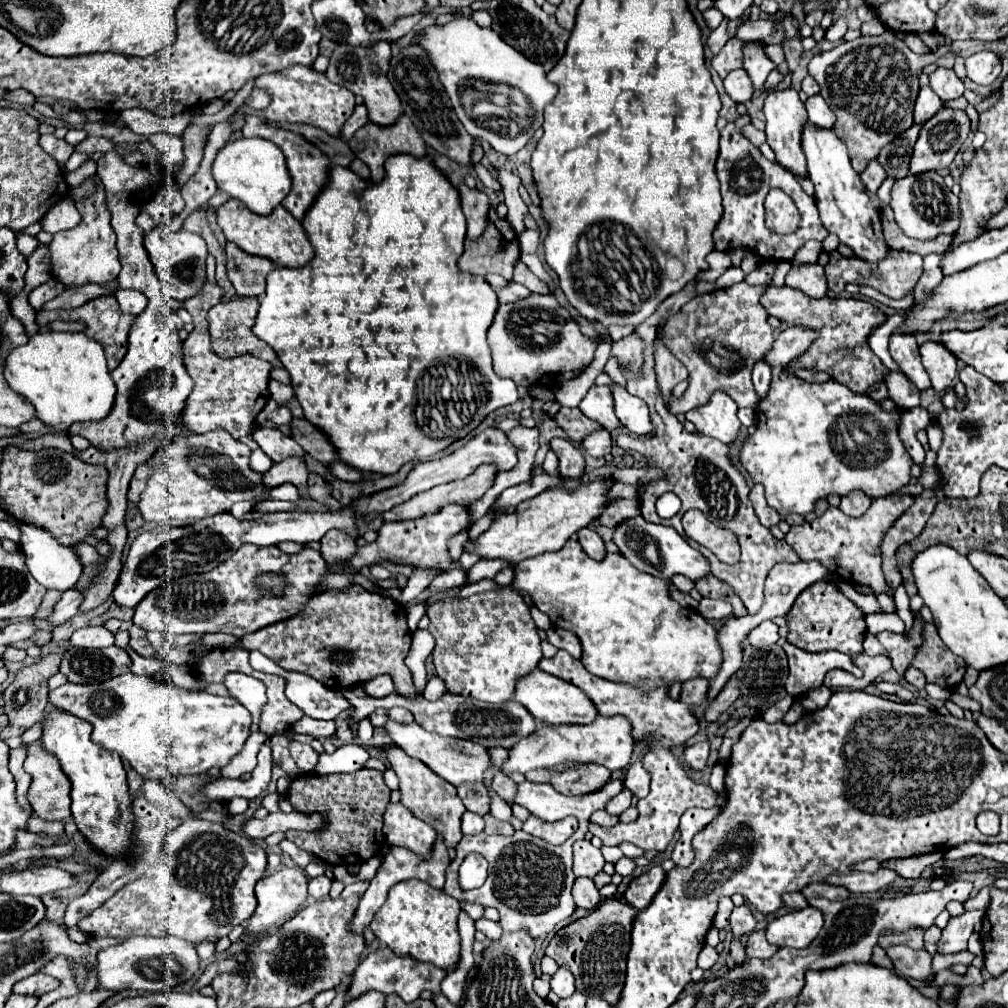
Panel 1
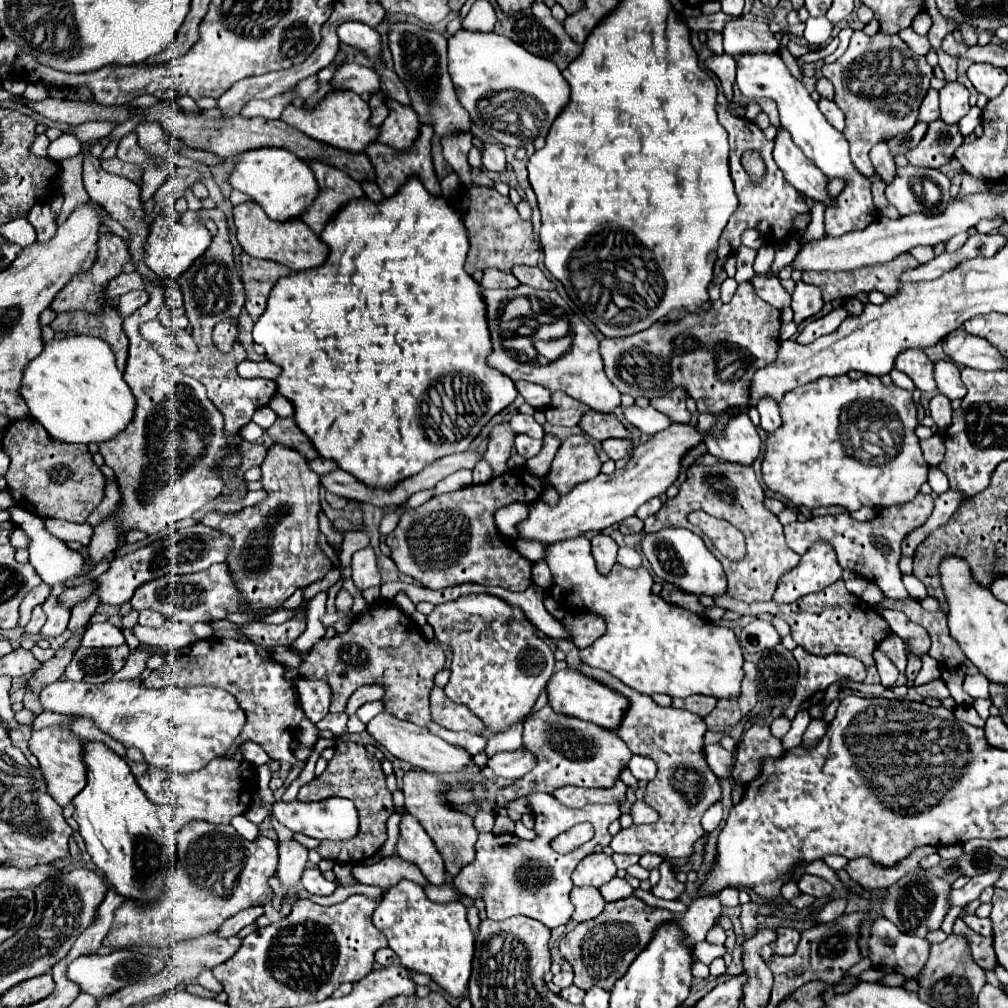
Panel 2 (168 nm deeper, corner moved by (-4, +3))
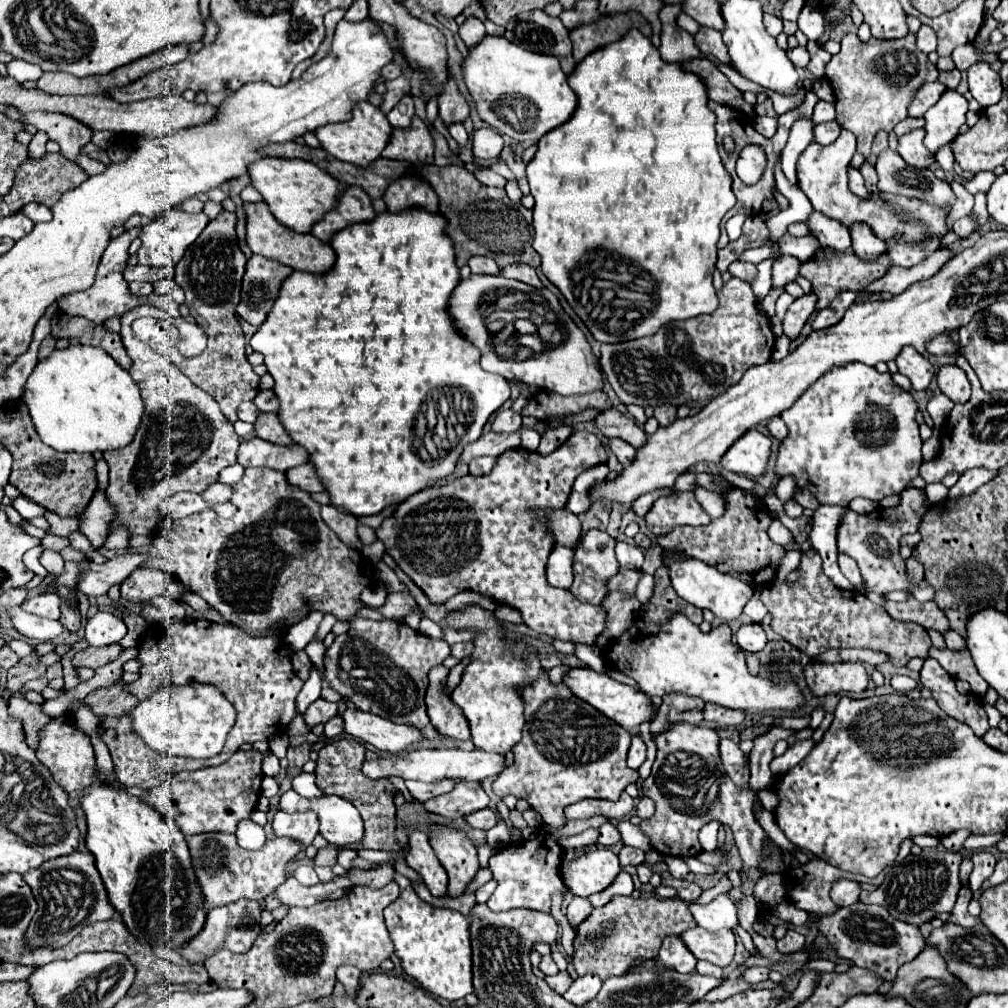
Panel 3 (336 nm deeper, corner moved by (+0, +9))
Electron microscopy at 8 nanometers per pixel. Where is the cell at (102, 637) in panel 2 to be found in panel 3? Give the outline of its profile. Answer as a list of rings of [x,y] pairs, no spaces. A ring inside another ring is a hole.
[[[107,611],[95,613],[85,625],[85,641],[93,647],[117,643],[125,637],[125,633],[127,633],[127,627],[123,619]]]

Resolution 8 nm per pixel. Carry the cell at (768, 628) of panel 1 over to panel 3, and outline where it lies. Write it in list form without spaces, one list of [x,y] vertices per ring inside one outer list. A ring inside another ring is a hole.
[[[743,623],[739,627],[739,631],[735,633],[737,637],[737,643],[741,649],[749,651],[749,653],[757,653],[765,647],[767,643],[767,637],[765,637],[765,631],[759,623]]]

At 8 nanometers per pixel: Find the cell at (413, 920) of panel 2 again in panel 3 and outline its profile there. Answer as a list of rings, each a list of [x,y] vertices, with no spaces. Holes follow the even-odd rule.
[[[403,875],[397,883],[401,893],[391,905],[385,907],[385,923],[395,945],[395,955],[399,955],[405,973],[417,979],[421,987],[447,1001],[457,1001],[473,993],[471,941],[467,917],[455,909],[433,907],[421,901],[411,881]]]

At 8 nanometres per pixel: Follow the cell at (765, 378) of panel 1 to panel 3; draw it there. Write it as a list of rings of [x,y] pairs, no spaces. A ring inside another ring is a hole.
[[[781,417],[769,419],[769,421],[767,421],[767,429],[769,429],[769,433],[771,433],[775,439],[779,439],[779,441],[787,437],[787,427],[785,427],[785,423],[783,423]]]

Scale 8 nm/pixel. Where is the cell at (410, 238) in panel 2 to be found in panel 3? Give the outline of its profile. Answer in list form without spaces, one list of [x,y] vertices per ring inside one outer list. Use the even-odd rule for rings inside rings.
[[[403,209],[401,213],[383,211],[383,213],[375,215],[375,219],[371,219],[369,223],[353,223],[353,225],[337,231],[331,239],[331,247],[337,255],[335,265],[327,273],[321,273],[321,275],[291,273],[281,283],[277,301],[273,303],[273,309],[269,311],[267,321],[263,321],[259,325],[259,329],[255,331],[255,335],[251,337],[249,343],[255,351],[265,355],[267,371],[275,379],[273,391],[281,401],[281,409],[279,409],[281,423],[283,423],[285,431],[293,437],[293,443],[299,443],[309,453],[309,461],[315,465],[321,481],[325,483],[325,491],[331,495],[331,503],[337,505],[337,507],[343,507],[345,511],[349,511],[353,515],[373,515],[373,513],[379,513],[383,507],[387,507],[391,503],[405,501],[413,493],[417,493],[423,487],[431,485],[435,479],[451,475],[453,469],[455,469],[455,459],[461,453],[461,449],[465,445],[473,443],[475,439],[479,439],[481,429],[487,423],[489,415],[493,411],[497,411],[509,399],[511,387],[509,387],[507,379],[503,379],[501,375],[483,371],[481,365],[479,365],[479,349],[471,341],[461,337],[461,333],[457,333],[457,325],[455,325],[455,321],[449,313],[449,297],[451,297],[453,289],[459,285],[461,277],[459,277],[459,267],[455,265],[453,241],[449,241],[449,237],[445,237],[445,221],[441,221],[441,213],[425,213],[425,209]],[[445,385],[463,387],[465,391],[469,391],[473,395],[473,403],[475,403],[473,423],[467,425],[465,435],[457,441],[457,445],[445,457],[437,457],[433,461],[423,461],[417,455],[417,451],[413,449],[415,415],[419,413],[421,403],[425,401],[427,393],[431,389],[445,387]]]

